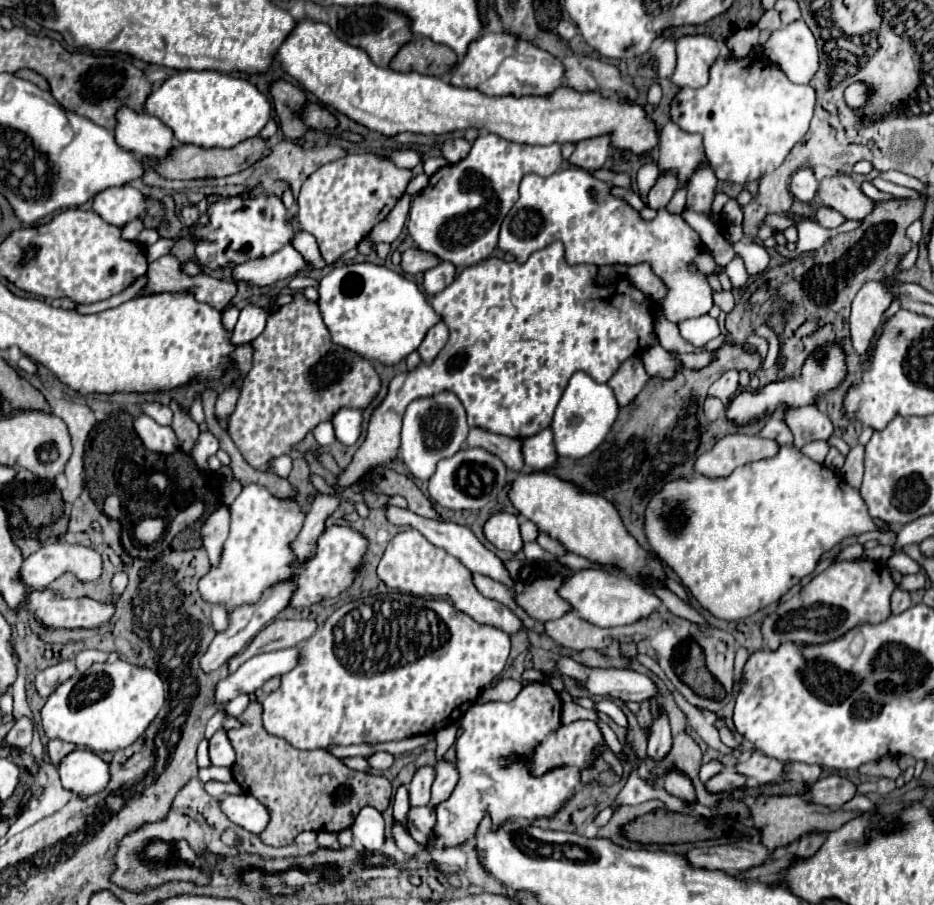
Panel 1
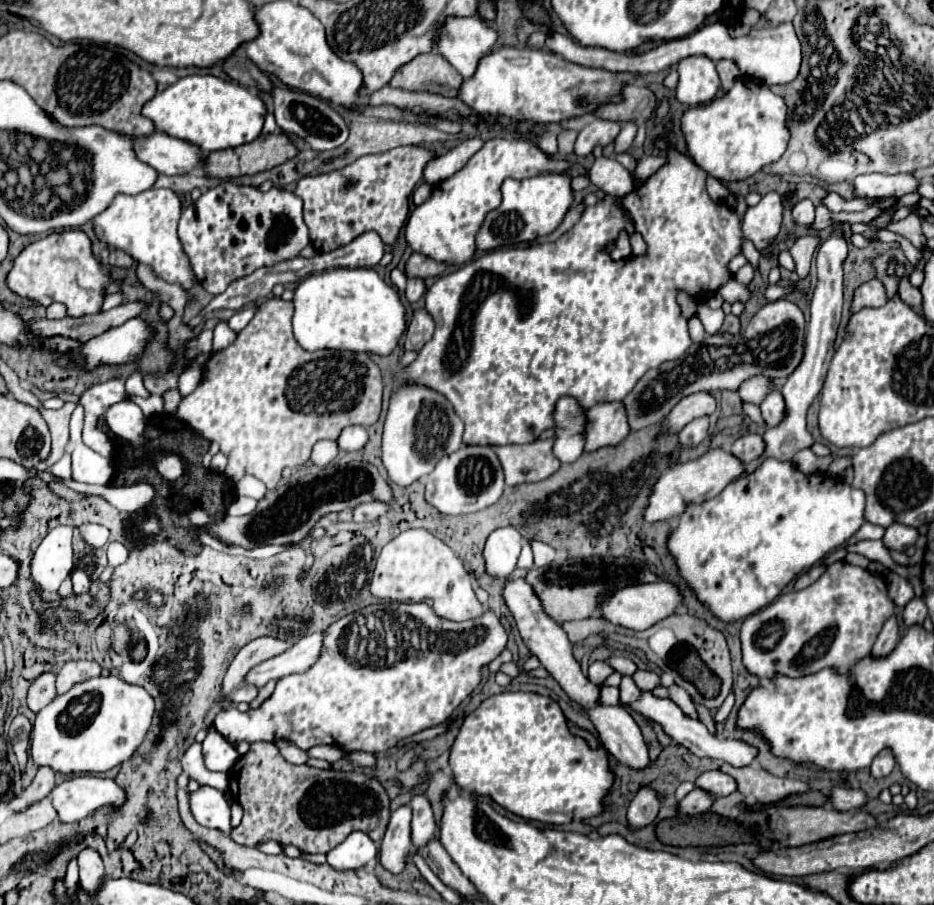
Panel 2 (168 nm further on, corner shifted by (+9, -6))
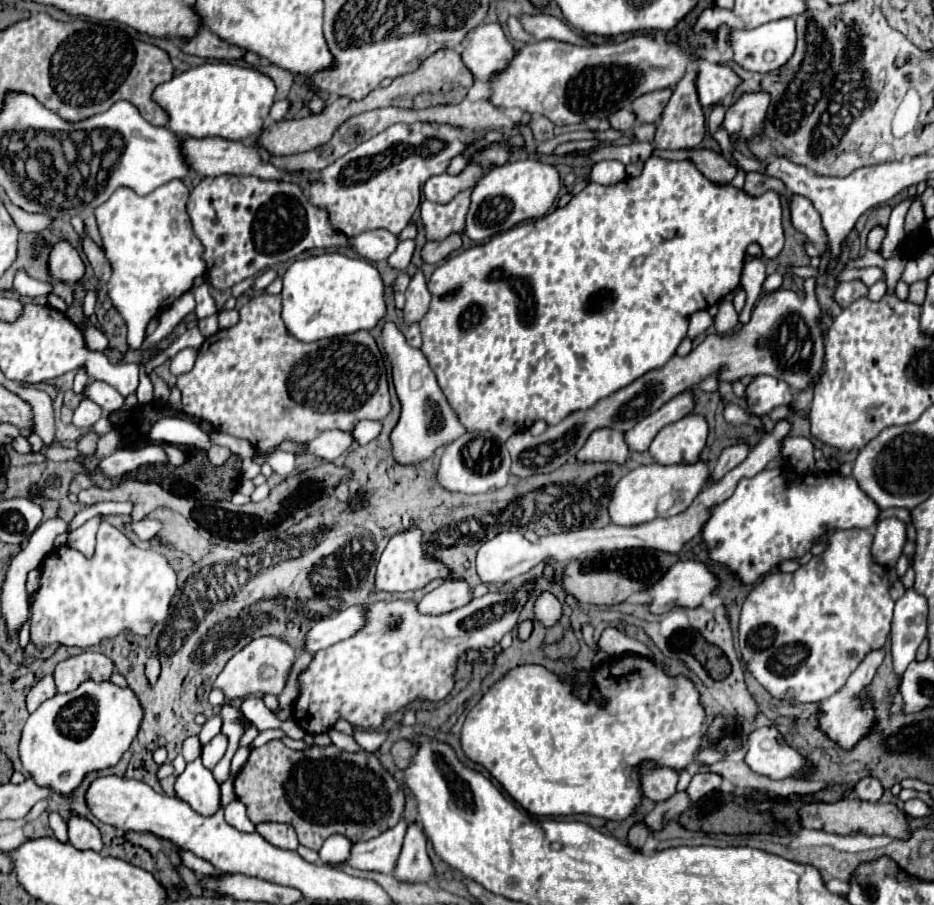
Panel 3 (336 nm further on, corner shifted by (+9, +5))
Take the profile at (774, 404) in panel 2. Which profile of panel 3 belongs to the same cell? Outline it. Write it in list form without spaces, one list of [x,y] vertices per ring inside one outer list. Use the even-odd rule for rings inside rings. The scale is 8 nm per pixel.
[[[759,375],[747,387],[747,403],[749,403],[749,409],[761,417],[769,413],[773,407],[785,405],[789,401],[789,393],[791,393],[791,387],[785,381],[769,375]]]

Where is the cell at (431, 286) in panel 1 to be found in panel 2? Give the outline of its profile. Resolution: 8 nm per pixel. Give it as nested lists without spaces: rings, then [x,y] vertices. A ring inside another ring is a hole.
[[[409,278],[407,280],[407,290],[405,290],[405,296],[409,302],[417,302],[421,296],[425,294],[425,284],[421,278]]]

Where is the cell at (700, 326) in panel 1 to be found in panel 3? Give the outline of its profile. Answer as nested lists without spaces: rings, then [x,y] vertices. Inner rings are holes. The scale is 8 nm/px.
[[[649,157],[649,159],[645,161],[645,169],[643,169],[643,173],[641,173],[639,177],[627,177],[627,179],[619,181],[617,185],[609,185],[609,187],[599,185],[599,183],[589,183],[589,185],[587,185],[581,193],[577,193],[577,195],[575,195],[575,197],[573,197],[565,207],[555,209],[553,213],[545,215],[543,219],[529,221],[529,223],[521,223],[521,225],[509,229],[507,233],[499,233],[499,235],[491,237],[487,243],[477,245],[477,247],[471,247],[471,249],[467,249],[467,251],[463,251],[463,253],[459,253],[459,255],[447,259],[443,265],[439,265],[439,267],[433,271],[429,283],[427,283],[429,293],[431,293],[433,299],[431,299],[429,313],[427,313],[427,315],[423,317],[423,321],[419,323],[419,327],[421,327],[421,335],[423,335],[421,351],[427,353],[429,365],[437,371],[437,379],[439,379],[439,383],[441,383],[441,389],[443,389],[445,397],[447,397],[453,405],[457,405],[457,415],[459,415],[461,425],[463,425],[467,431],[489,431],[489,433],[493,433],[495,437],[507,441],[513,433],[519,433],[519,431],[523,431],[523,429],[529,429],[535,421],[545,421],[547,425],[555,425],[555,423],[559,423],[561,419],[565,419],[567,415],[571,415],[573,411],[589,409],[589,407],[593,407],[599,399],[605,399],[605,397],[609,397],[611,393],[615,393],[615,391],[627,387],[629,383],[633,383],[635,379],[639,379],[643,373],[647,373],[647,371],[651,371],[651,369],[657,369],[657,367],[665,365],[667,359],[669,359],[671,355],[675,355],[679,343],[681,343],[683,337],[687,335],[689,315],[691,315],[693,311],[707,309],[709,305],[717,303],[723,295],[727,295],[731,289],[735,289],[735,287],[739,285],[739,277],[741,277],[741,271],[743,271],[745,249],[747,249],[749,243],[759,243],[761,249],[763,249],[763,257],[765,257],[765,259],[773,259],[773,257],[777,257],[777,255],[781,253],[781,249],[783,249],[781,195],[779,195],[777,191],[767,191],[767,193],[763,193],[763,195],[759,195],[759,197],[751,197],[751,195],[743,193],[741,189],[737,189],[737,187],[733,187],[733,185],[717,185],[717,183],[709,181],[709,179],[707,179],[707,177],[705,177],[705,175],[703,175],[703,173],[701,173],[693,163],[691,163],[691,161],[667,161],[667,159],[661,159],[661,157]]]

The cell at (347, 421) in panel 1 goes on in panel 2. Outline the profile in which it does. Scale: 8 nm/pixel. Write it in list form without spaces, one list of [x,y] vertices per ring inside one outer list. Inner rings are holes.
[[[347,426],[337,438],[337,444],[343,452],[355,452],[355,450],[361,450],[367,444],[367,440],[369,436],[363,426]]]

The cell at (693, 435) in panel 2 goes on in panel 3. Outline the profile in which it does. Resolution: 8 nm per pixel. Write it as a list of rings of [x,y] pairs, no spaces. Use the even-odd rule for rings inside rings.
[[[687,415],[663,427],[653,439],[649,453],[657,463],[669,465],[679,461],[697,461],[705,447],[707,421],[703,415]]]

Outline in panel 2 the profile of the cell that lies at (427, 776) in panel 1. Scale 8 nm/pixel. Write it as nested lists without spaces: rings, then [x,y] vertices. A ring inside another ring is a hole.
[[[405,804],[391,814],[391,822],[383,842],[377,848],[379,862],[391,874],[401,874],[411,854],[411,808]]]

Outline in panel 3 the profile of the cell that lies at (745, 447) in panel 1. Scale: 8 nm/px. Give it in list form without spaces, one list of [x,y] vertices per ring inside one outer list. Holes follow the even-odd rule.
[[[699,459],[695,463],[675,463],[675,465],[641,465],[627,473],[619,485],[615,487],[615,493],[611,495],[611,521],[615,525],[639,525],[657,517],[671,517],[675,513],[681,513],[691,505],[695,495],[709,483],[711,479],[711,467],[709,461]]]

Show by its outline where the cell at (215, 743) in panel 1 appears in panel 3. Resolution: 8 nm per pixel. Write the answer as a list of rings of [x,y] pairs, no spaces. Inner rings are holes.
[[[221,733],[215,735],[205,747],[203,747],[203,755],[201,755],[201,761],[207,769],[213,769],[221,757],[225,755],[225,749],[227,749],[227,737],[223,737]]]

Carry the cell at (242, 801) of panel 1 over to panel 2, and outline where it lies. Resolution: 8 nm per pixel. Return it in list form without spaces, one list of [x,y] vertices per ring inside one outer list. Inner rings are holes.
[[[199,786],[199,790],[189,792],[189,808],[193,818],[207,828],[217,828],[223,832],[231,832],[229,824],[229,804],[223,792],[211,786]]]

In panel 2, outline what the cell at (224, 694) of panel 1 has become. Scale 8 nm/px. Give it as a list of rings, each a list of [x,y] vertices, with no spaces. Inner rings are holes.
[[[323,632],[307,634],[297,644],[293,644],[287,652],[261,662],[247,674],[247,684],[257,688],[265,686],[269,680],[279,680],[289,674],[305,672],[319,660],[319,652],[323,650]]]

